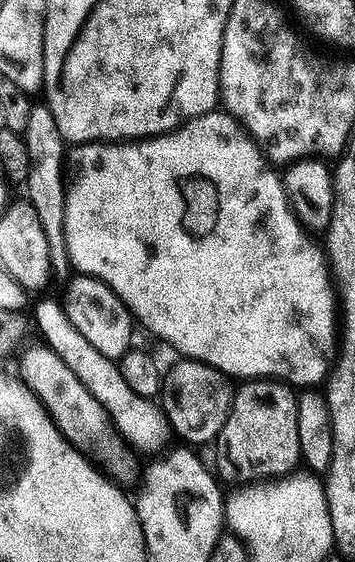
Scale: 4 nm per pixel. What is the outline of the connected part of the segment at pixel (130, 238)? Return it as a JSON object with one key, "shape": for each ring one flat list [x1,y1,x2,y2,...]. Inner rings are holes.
{"shape":[[210,112,193,118,185,125,177,127,175,130,170,130,168,134,159,134,152,138,142,138,140,140,122,140,120,142,86,142,78,145,77,150,77,179,68,187,65,195,65,243,64,249,69,249,69,258,78,266,80,273,85,276,92,276,106,282,114,292,121,297,122,302,130,307,132,313,139,319,145,326,150,326,155,333,161,338,166,338,179,353,185,354,186,359,194,362,205,362,207,365,212,366,215,370,220,370,226,376,239,378,238,380,256,380,256,379,278,379,284,380,286,383,292,384,297,388,313,388,318,384,316,382,324,383,327,378,325,374,325,346,334,345,335,334,329,330,329,318,335,314,335,290,329,287,329,274,331,274,330,267,327,265,327,254,324,249,317,242,312,246,309,243,313,238,307,233,306,227,302,225,298,230,289,230,289,222,281,222,281,198,273,198,273,182,282,182,283,178,277,170,272,170,269,167,267,159,261,155,261,150,256,146,258,143,251,137,250,131,234,115,228,112],[289,246,297,246,297,278,287,278,285,272,281,272,281,262,287,262,289,258],[297,288,297,298,293,298,293,290]]}

